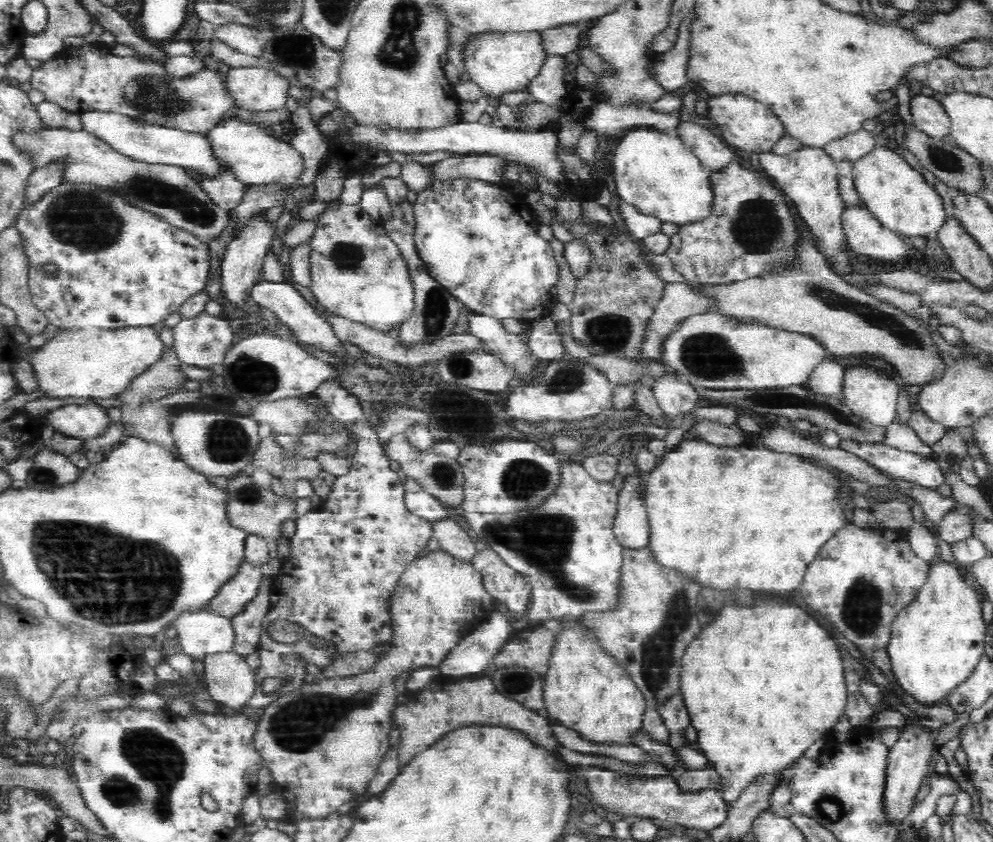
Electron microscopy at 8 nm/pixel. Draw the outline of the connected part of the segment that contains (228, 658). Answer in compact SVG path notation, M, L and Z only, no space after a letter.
M232 652L204 658L204 682L213 700L230 708L242 708L255 693L255 674L247 659Z

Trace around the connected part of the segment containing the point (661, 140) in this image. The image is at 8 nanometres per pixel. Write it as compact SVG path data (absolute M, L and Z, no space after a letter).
M636 128L616 144L612 183L618 194L644 214L666 224L687 227L709 219L713 213L714 191L710 173L678 136L658 130Z

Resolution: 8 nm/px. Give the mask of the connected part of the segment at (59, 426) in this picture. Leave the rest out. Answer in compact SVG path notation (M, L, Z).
M66 404L52 410L50 423L55 433L92 439L108 426L108 408L94 404Z

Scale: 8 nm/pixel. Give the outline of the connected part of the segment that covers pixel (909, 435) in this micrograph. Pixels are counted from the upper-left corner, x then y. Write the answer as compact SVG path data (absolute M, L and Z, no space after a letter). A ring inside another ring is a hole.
M896 416L888 427L888 438L884 444L890 445L904 452L913 452L932 458L932 447L926 444L911 428L908 422L903 422Z

